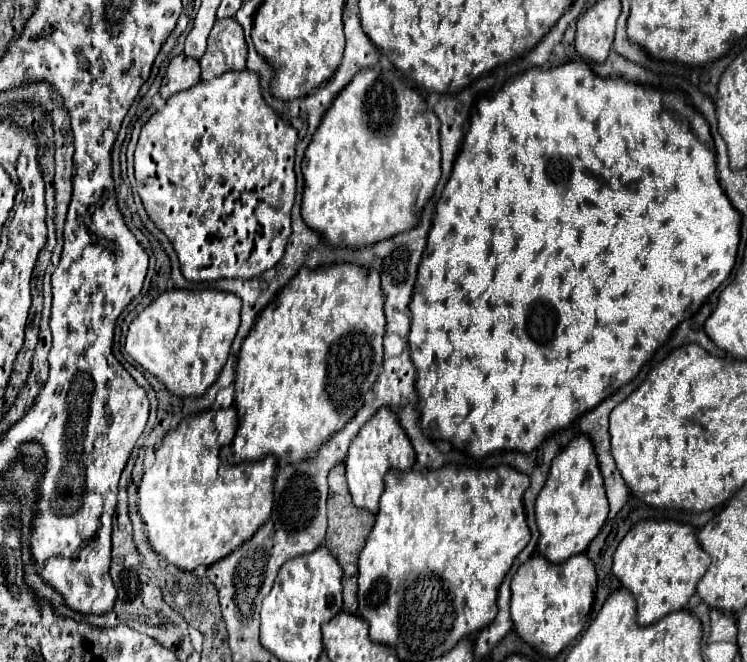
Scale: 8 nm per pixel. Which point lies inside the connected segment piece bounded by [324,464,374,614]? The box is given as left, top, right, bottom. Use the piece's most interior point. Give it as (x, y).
(348, 527)

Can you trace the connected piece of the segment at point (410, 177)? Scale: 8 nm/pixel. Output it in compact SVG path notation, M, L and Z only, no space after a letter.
M360 72L344 92L340 92L322 118L302 162L306 180L302 218L322 234L330 248L362 248L388 240L418 224L424 204L432 198L440 180L440 120L426 110L426 100L392 72Z

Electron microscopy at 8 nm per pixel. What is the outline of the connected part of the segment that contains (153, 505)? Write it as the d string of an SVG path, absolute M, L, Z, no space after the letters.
M234 408L206 410L184 418L176 430L168 432L162 446L156 450L154 464L144 472L138 486L138 512L148 526L148 540L152 548L182 570L196 570L198 566L212 566L220 558L232 554L240 544L268 520L272 510L272 484L276 458L268 456L260 462L227 465L220 460L220 450L232 444L238 426Z

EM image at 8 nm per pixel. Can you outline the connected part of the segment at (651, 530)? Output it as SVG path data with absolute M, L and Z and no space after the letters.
M642 520L636 526L630 528L630 532L624 536L624 540L618 544L614 552L614 564L612 572L620 580L624 588L628 588L636 600L636 616L642 626L648 626L660 618L664 618L670 612L682 610L690 596L696 592L698 580L706 574L710 564L710 556L700 548L696 540L696 530L688 524L680 522L658 522L658 520Z

